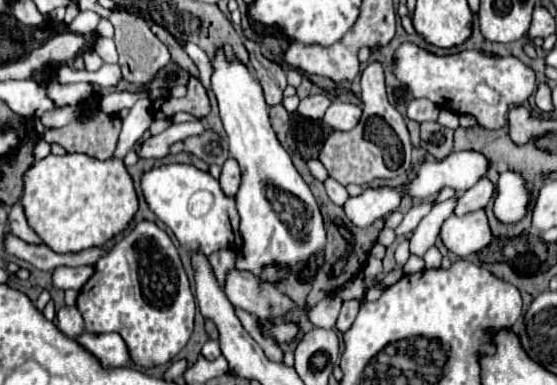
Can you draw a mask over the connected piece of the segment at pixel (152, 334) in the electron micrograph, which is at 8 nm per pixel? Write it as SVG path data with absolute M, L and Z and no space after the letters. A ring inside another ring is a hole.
M139 221L133 229L125 231L107 255L95 263L95 273L83 285L77 297L77 309L85 319L85 327L91 333L119 333L131 353L135 367L153 367L171 361L189 341L195 317L195 297L191 293L183 263L179 267L179 251L171 237L159 229L153 221Z

